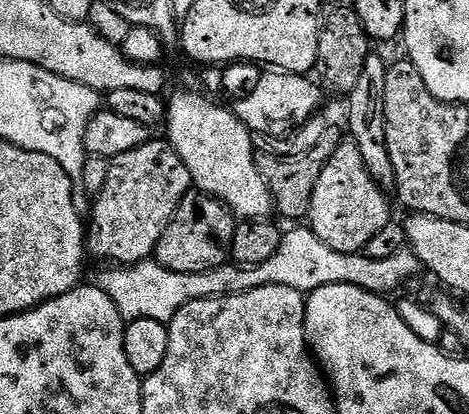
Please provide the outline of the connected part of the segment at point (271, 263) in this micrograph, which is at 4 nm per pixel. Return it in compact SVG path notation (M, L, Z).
M294 226L289 230L283 231L280 247L276 249L276 254L268 258L265 262L260 262L260 266L242 267L241 264L227 262L210 268L206 272L197 272L196 274L180 274L176 270L168 270L160 266L157 260L151 258L142 260L138 264L127 264L125 266L106 266L96 280L96 287L104 290L108 298L120 310L123 321L129 322L139 320L140 318L152 318L156 322L169 325L172 318L188 302L197 300L207 300L213 296L235 296L248 290L256 290L260 286L288 286L288 290L296 290L303 294L309 294L320 290L324 286L356 286L360 290L375 292L376 295L385 297L386 292L394 292L409 276L414 276L420 272L420 263L416 254L409 246L396 250L396 254L388 254L388 258L368 258L365 254L357 252L356 254L340 254L340 250L332 250L332 246L324 246L320 238L308 226Z

